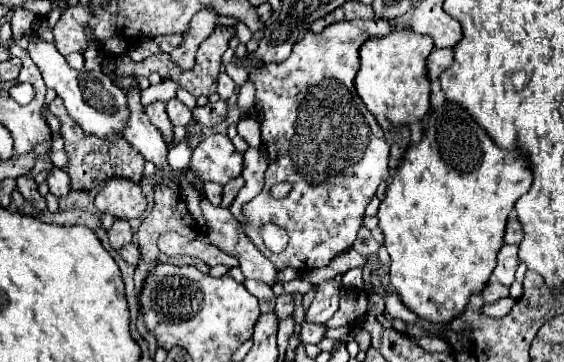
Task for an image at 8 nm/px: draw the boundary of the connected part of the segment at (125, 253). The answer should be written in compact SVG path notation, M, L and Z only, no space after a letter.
M128 244L126 248L122 248L122 250L120 250L120 256L122 256L128 264L132 264L132 266L140 266L140 250L138 250L136 244Z

